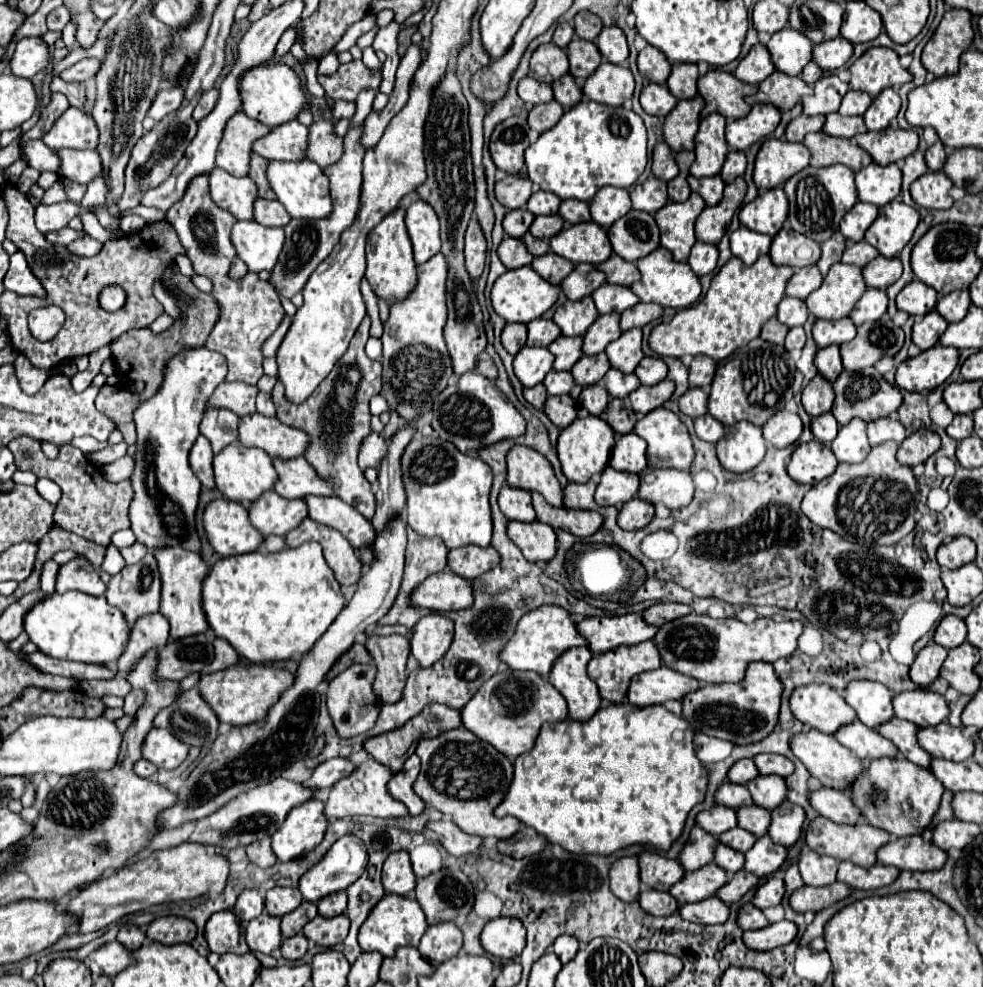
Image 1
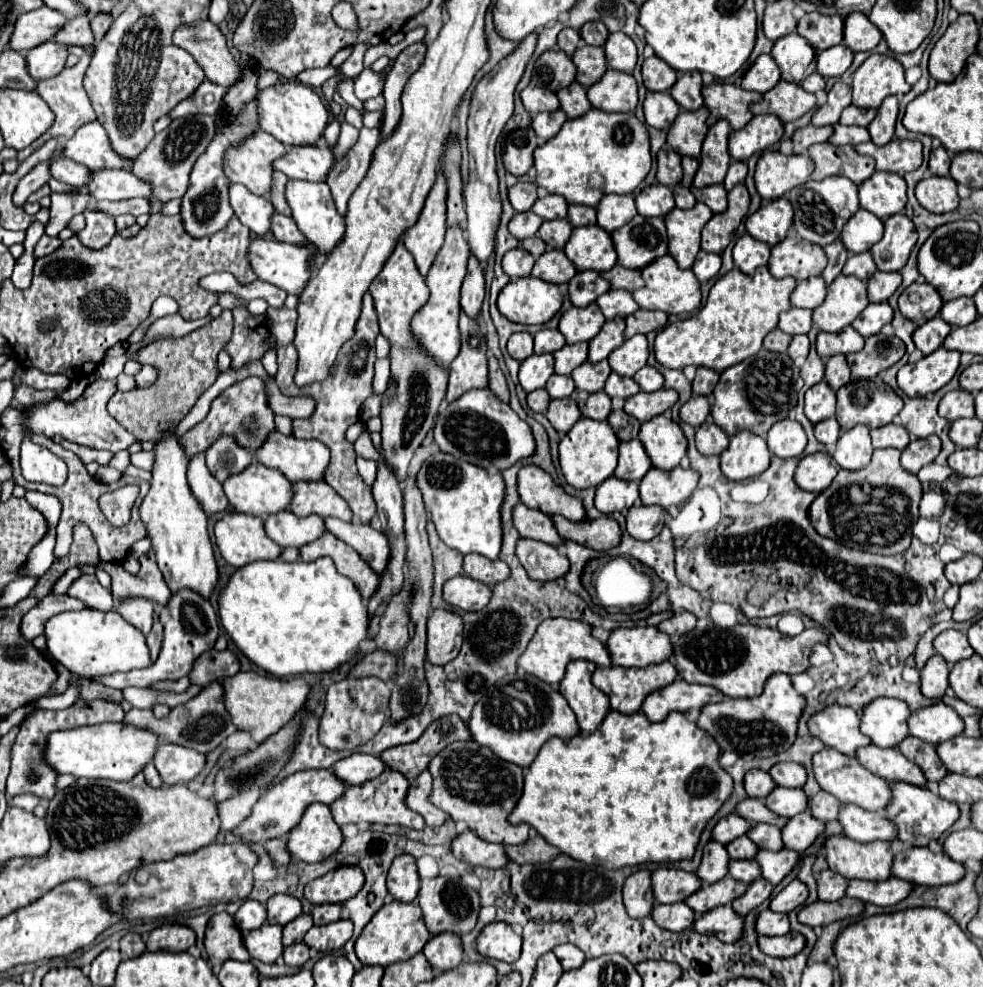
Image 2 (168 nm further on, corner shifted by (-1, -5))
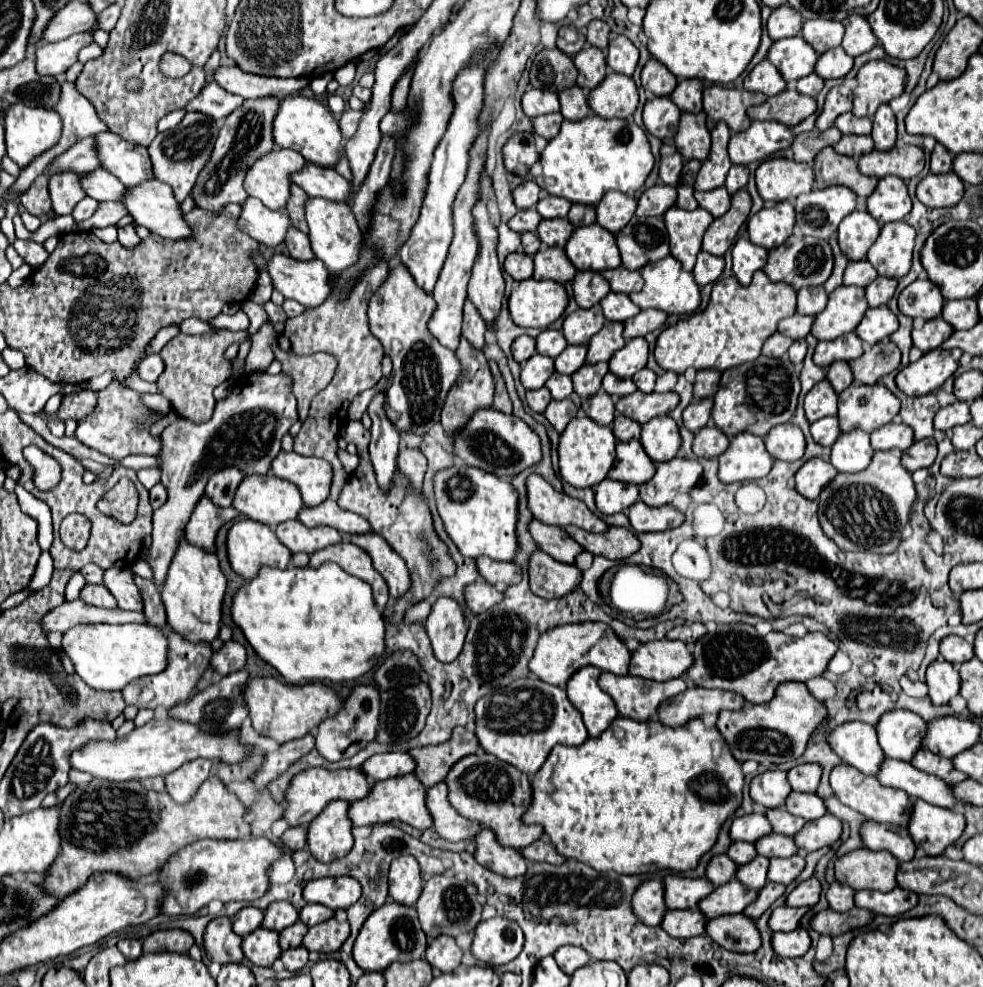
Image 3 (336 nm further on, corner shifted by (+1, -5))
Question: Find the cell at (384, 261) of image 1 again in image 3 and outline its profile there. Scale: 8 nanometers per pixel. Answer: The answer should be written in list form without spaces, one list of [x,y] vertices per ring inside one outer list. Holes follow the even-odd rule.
[[[401,263],[389,271],[389,279],[369,301],[371,333],[381,341],[385,355],[393,361],[391,385],[385,389],[385,411],[397,431],[425,435],[439,423],[445,397],[461,375],[461,363],[455,351],[443,347],[427,329],[427,323],[437,309],[435,299],[413,283],[413,277]]]

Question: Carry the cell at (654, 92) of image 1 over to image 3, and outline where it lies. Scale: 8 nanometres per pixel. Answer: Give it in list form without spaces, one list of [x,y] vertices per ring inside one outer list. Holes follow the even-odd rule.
[[[655,97],[645,103],[643,123],[647,131],[659,139],[669,139],[675,135],[681,111],[669,97]]]

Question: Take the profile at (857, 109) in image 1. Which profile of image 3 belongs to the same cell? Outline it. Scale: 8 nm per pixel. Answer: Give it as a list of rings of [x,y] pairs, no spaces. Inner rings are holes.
[[[845,113],[835,119],[835,127],[843,135],[869,135],[871,133],[871,119],[869,117],[857,119],[851,113]]]

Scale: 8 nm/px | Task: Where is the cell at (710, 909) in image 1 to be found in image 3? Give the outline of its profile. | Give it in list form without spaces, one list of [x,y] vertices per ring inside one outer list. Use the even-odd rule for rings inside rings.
[[[723,915],[721,919],[713,919],[709,921],[709,927],[707,927],[707,935],[719,943],[721,947],[729,949],[729,951],[735,951],[735,953],[755,953],[759,947],[761,947],[761,933],[759,929],[755,927],[755,923],[747,917],[747,915]]]

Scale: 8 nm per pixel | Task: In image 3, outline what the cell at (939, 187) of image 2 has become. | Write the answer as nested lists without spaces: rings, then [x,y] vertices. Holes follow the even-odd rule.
[[[953,173],[927,175],[917,185],[917,199],[927,207],[953,207],[963,197],[963,181]]]

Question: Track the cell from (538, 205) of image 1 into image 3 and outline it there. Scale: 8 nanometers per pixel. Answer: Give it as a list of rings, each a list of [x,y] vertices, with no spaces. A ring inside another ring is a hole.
[[[545,197],[537,203],[537,211],[543,219],[555,219],[555,217],[567,217],[571,207],[571,201],[565,201],[563,197]]]

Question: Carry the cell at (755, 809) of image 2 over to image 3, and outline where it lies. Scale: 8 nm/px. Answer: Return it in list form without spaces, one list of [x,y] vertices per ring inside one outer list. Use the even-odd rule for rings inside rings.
[[[767,809],[767,819],[769,819],[775,833],[781,833],[781,835],[787,835],[787,837],[793,837],[807,823],[801,817],[791,815],[787,809]]]

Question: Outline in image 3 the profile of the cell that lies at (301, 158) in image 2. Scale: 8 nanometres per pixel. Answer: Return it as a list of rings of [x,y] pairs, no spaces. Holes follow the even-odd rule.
[[[311,163],[305,165],[305,171],[293,175],[293,181],[309,195],[309,197],[321,197],[329,201],[351,201],[351,183],[343,179],[335,169],[321,169],[313,167]]]

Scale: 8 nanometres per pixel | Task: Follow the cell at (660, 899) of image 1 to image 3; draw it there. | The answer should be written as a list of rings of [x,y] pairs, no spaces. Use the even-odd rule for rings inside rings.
[[[685,909],[685,911],[667,911],[661,927],[677,939],[689,939],[705,933],[707,919],[699,909]]]

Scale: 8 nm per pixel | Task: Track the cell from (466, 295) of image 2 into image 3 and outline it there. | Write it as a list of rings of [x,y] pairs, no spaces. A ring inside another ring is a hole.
[[[465,303],[465,313],[463,313],[463,337],[475,347],[483,349],[485,347],[485,323],[481,315],[477,315],[477,309],[471,303]]]

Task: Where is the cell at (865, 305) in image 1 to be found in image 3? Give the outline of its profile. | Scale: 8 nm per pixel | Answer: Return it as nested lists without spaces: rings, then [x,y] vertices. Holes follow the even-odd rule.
[[[875,307],[875,309],[869,309],[865,313],[865,319],[859,323],[857,327],[857,335],[869,343],[869,345],[875,345],[879,343],[883,337],[889,337],[891,333],[895,333],[899,327],[899,321],[897,317],[889,311],[889,307]]]

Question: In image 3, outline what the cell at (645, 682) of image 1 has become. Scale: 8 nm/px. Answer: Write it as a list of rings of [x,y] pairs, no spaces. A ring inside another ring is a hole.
[[[687,689],[677,699],[661,705],[659,721],[669,727],[687,725],[691,719],[697,719],[705,713],[719,713],[723,709],[741,711],[745,707],[745,699],[737,693],[721,691],[721,689]]]

